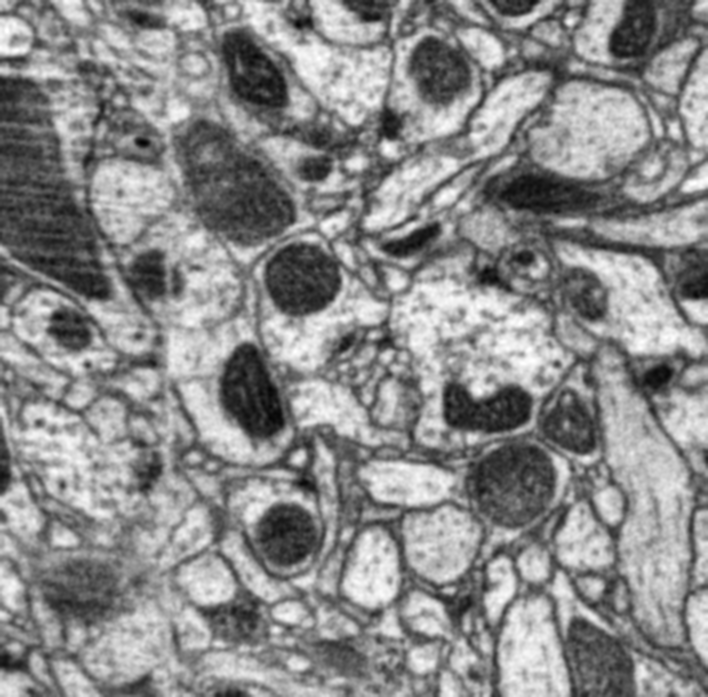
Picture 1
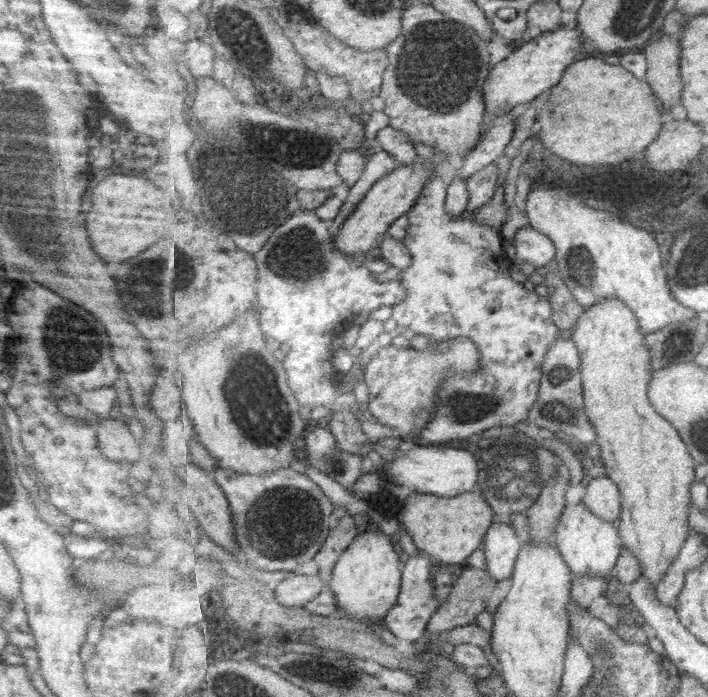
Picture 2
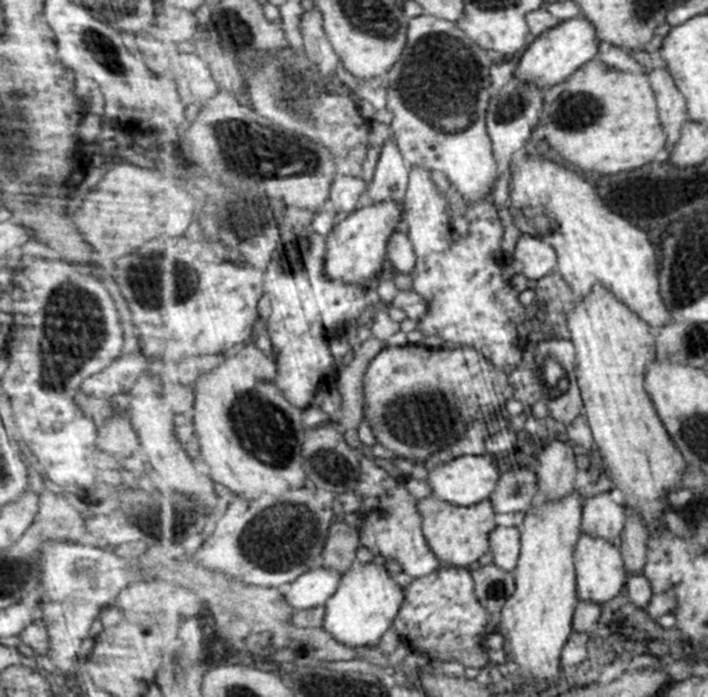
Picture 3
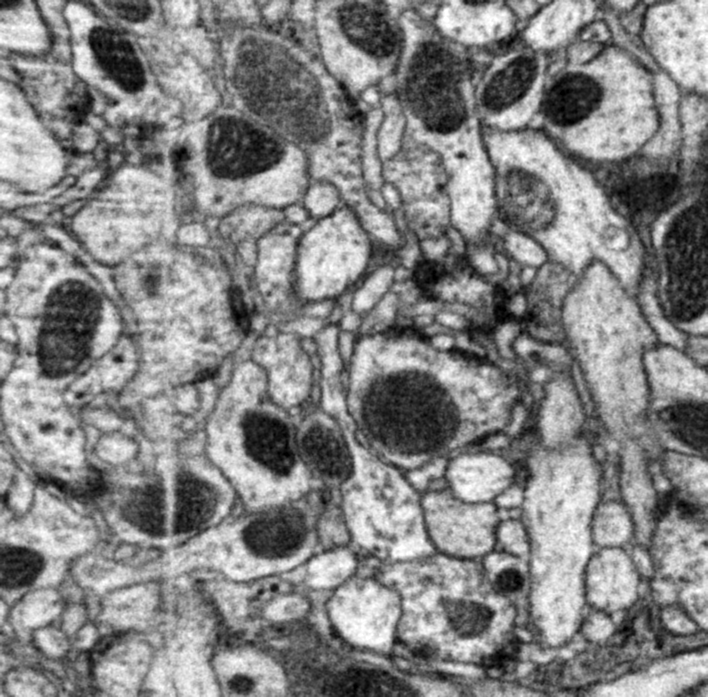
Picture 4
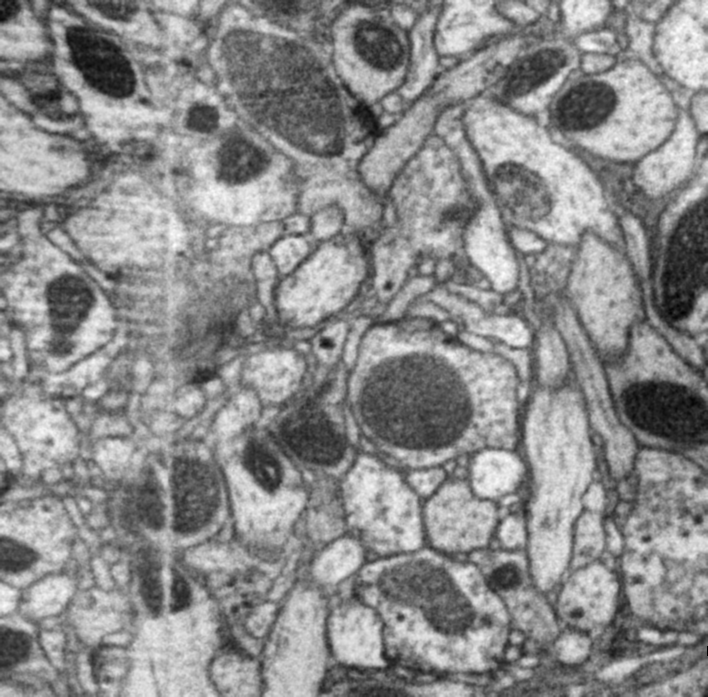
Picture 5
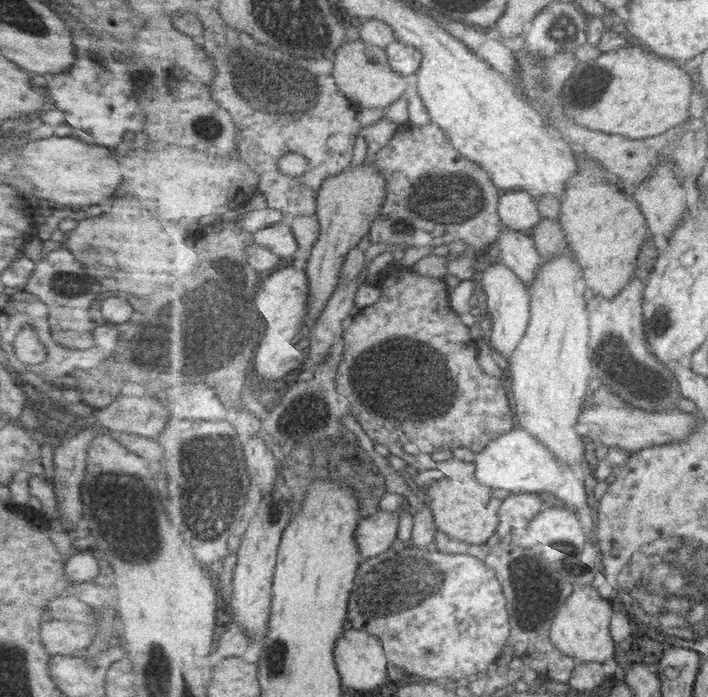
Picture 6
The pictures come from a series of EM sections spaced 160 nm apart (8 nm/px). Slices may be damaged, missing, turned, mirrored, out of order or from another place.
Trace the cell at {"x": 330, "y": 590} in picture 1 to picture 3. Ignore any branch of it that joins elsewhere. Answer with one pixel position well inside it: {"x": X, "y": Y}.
{"x": 343, "y": 545}

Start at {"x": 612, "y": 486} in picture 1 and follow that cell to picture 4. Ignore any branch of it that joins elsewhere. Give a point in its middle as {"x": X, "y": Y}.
{"x": 613, "y": 526}

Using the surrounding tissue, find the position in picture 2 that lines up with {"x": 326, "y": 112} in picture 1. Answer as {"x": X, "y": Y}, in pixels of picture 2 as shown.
{"x": 325, "y": 100}

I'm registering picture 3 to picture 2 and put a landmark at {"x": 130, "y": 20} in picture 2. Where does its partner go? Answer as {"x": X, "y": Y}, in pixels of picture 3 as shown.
{"x": 129, "y": 8}

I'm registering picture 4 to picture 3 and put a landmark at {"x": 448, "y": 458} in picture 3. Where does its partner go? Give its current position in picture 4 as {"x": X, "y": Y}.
{"x": 438, "y": 462}

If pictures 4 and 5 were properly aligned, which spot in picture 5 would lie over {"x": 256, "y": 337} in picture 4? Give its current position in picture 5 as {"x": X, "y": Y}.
{"x": 260, "y": 345}

